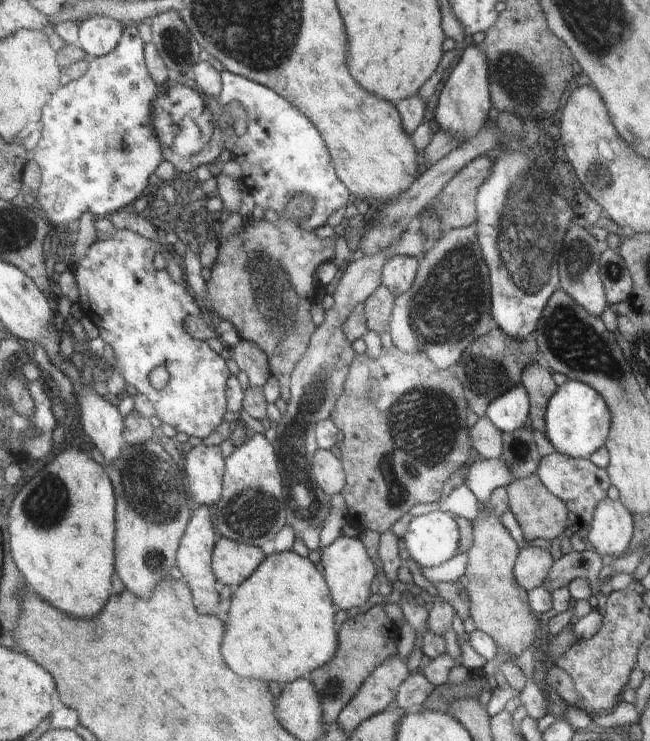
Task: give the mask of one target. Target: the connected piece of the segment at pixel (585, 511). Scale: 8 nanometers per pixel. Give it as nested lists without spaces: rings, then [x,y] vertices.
[[[558,452],[543,456],[535,474],[554,496],[561,498],[567,504],[570,525],[583,529],[592,526],[596,508],[606,498],[606,492],[612,483],[609,472],[598,468],[590,459],[566,457],[565,454]]]

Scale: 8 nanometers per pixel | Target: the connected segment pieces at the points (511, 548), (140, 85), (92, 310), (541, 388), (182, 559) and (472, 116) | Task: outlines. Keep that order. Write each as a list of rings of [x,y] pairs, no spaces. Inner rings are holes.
[[[489,512],[489,517],[483,521],[475,521],[472,523],[473,543],[467,550],[468,560],[466,572],[463,580],[468,592],[470,601],[470,617],[476,623],[476,628],[486,633],[497,646],[496,660],[502,662],[519,662],[522,652],[528,650],[536,638],[538,638],[538,623],[530,612],[529,593],[527,590],[517,583],[513,568],[516,566],[516,558],[518,558],[518,550],[520,546],[512,540],[512,536],[506,532],[506,528],[502,526],[502,522]]]
[[[127,24],[127,28],[123,29],[119,43],[107,55],[101,57],[88,58],[88,66],[86,72],[75,81],[70,81],[66,85],[62,85],[45,106],[42,122],[39,123],[42,129],[40,142],[35,149],[35,159],[40,163],[43,170],[43,185],[38,193],[38,207],[44,216],[56,226],[66,226],[74,220],[79,220],[81,214],[91,212],[95,218],[108,218],[108,214],[124,209],[130,202],[134,202],[142,190],[148,186],[148,178],[150,174],[156,170],[156,166],[165,160],[162,149],[163,144],[158,140],[155,126],[153,125],[153,103],[156,100],[156,84],[152,74],[148,74],[148,65],[144,62],[144,42],[138,36],[136,24]]]
[[[117,229],[107,240],[94,242],[86,256],[72,270],[79,292],[79,303],[84,316],[98,327],[99,337],[114,350],[113,370],[122,374],[126,384],[132,384],[155,408],[155,415],[175,428],[178,435],[206,438],[223,421],[228,410],[228,380],[232,375],[227,362],[222,360],[206,342],[190,338],[184,332],[184,318],[200,314],[200,306],[186,292],[186,282],[180,268],[172,260],[172,251],[161,240],[152,242],[130,229]],[[165,251],[169,260],[166,269],[157,270],[152,264],[157,252]],[[156,366],[166,366],[170,374],[164,389],[156,390],[150,385],[148,376]]]
[[[542,362],[530,363],[522,372],[522,384],[528,389],[530,395],[531,428],[535,427],[541,432],[545,430],[545,416],[548,412],[549,400],[557,392],[556,383],[551,372]]]
[[[197,505],[193,512],[193,518],[190,519],[182,542],[177,550],[177,566],[182,572],[183,580],[189,585],[193,593],[193,603],[203,614],[214,615],[214,610],[218,606],[218,592],[214,590],[217,577],[214,576],[212,556],[216,550],[216,534],[212,528],[213,520],[210,520],[210,510],[206,505]]]
[[[471,45],[464,50],[464,54],[461,54],[460,61],[451,72],[440,92],[435,120],[439,130],[459,137],[459,140],[462,141],[460,142],[461,146],[462,143],[475,137],[486,127],[486,120],[488,120],[488,114],[492,108],[486,56],[478,46]]]

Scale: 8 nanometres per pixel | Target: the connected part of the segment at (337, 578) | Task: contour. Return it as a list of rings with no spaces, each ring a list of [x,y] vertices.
[[[341,534],[329,546],[324,547],[321,555],[321,563],[324,578],[331,588],[334,604],[340,610],[352,610],[362,606],[372,595],[370,586],[377,576],[374,562],[368,557],[366,548],[359,538],[351,538]]]

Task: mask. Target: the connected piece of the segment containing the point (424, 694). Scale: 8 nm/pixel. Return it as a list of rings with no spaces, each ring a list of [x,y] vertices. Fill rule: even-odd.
[[[414,670],[408,674],[406,680],[397,688],[394,700],[396,707],[405,711],[410,707],[424,705],[436,687],[423,675],[423,672]]]

